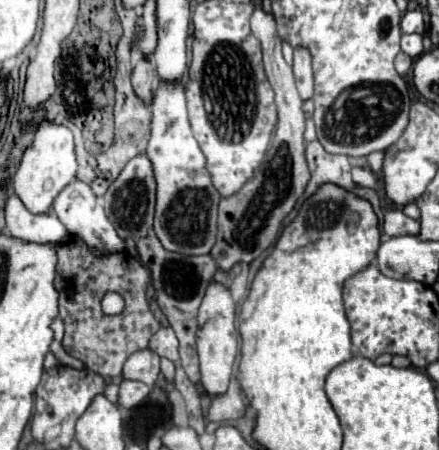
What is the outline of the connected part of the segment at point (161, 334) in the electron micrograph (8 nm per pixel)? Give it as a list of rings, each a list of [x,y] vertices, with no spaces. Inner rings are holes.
[[[160,327],[150,339],[150,349],[156,351],[160,357],[178,361],[178,339],[176,339],[172,327]]]

